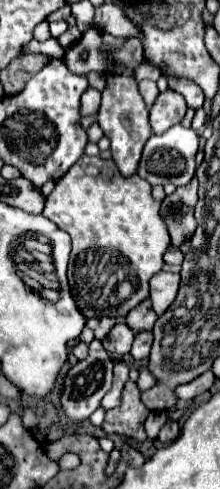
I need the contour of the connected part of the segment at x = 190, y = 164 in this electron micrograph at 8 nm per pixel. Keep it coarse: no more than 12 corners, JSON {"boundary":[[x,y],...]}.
{"boundary":[[180,124],[152,134],[138,176],[186,186],[198,134]]}

